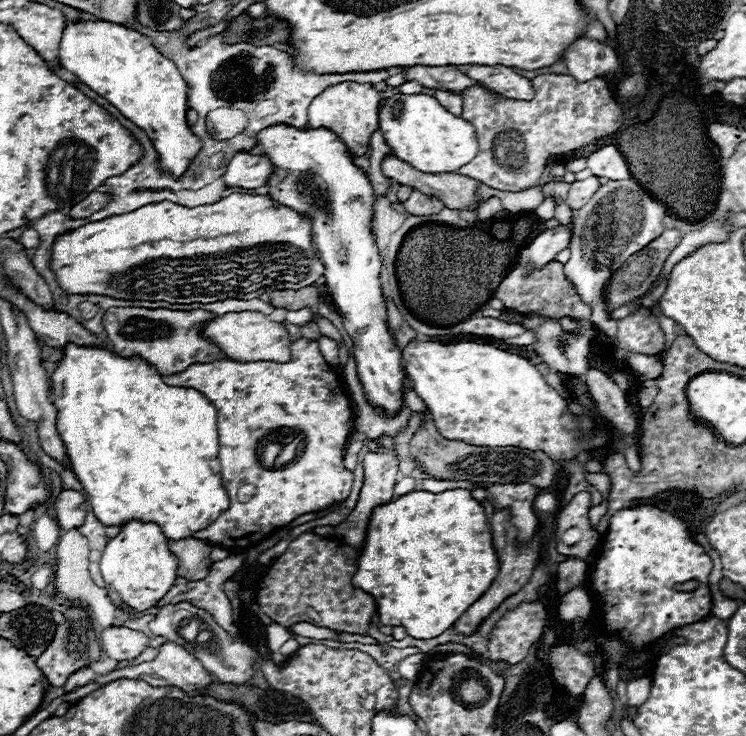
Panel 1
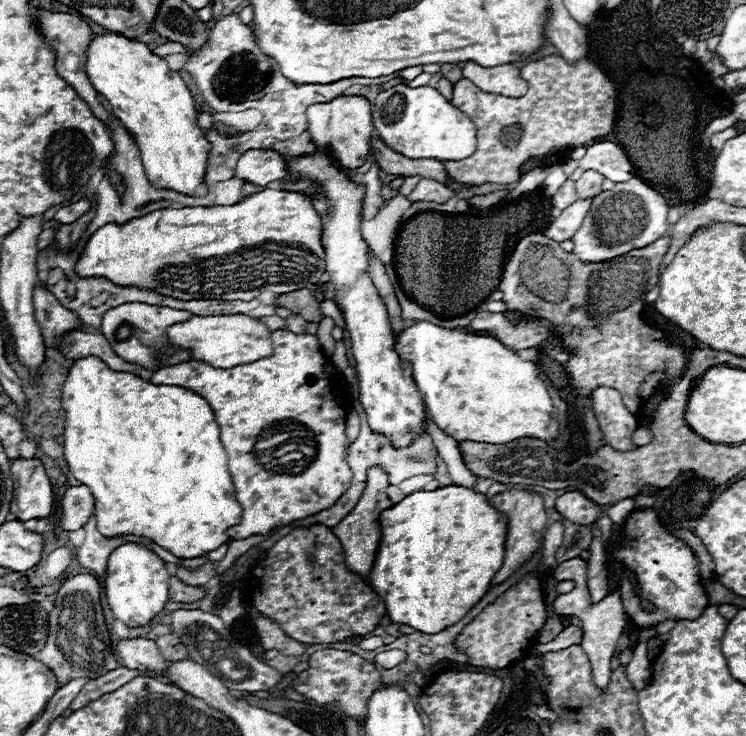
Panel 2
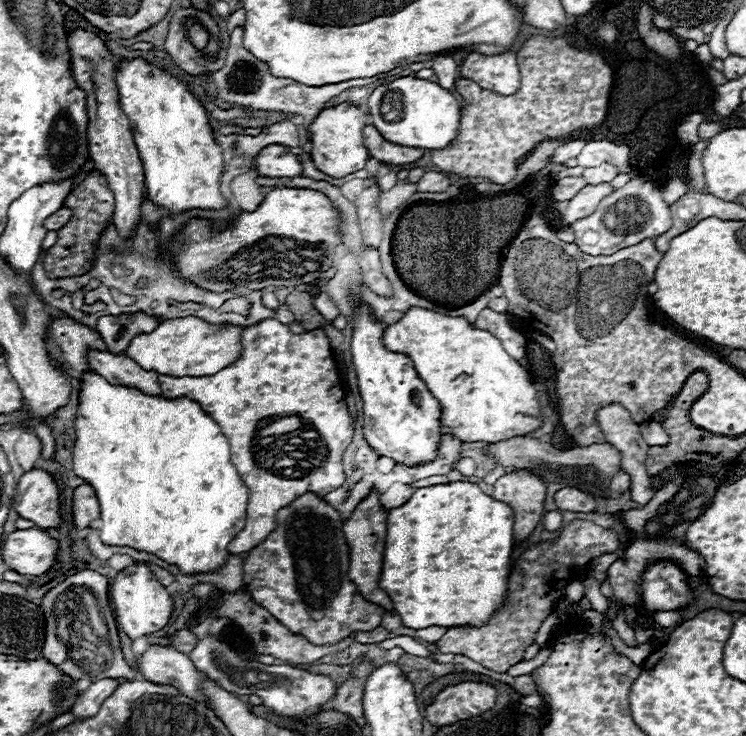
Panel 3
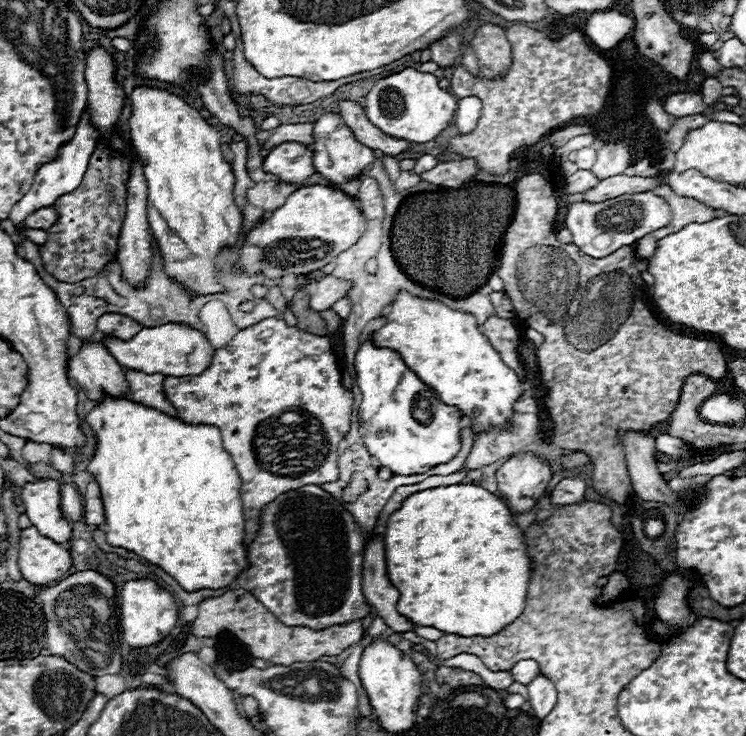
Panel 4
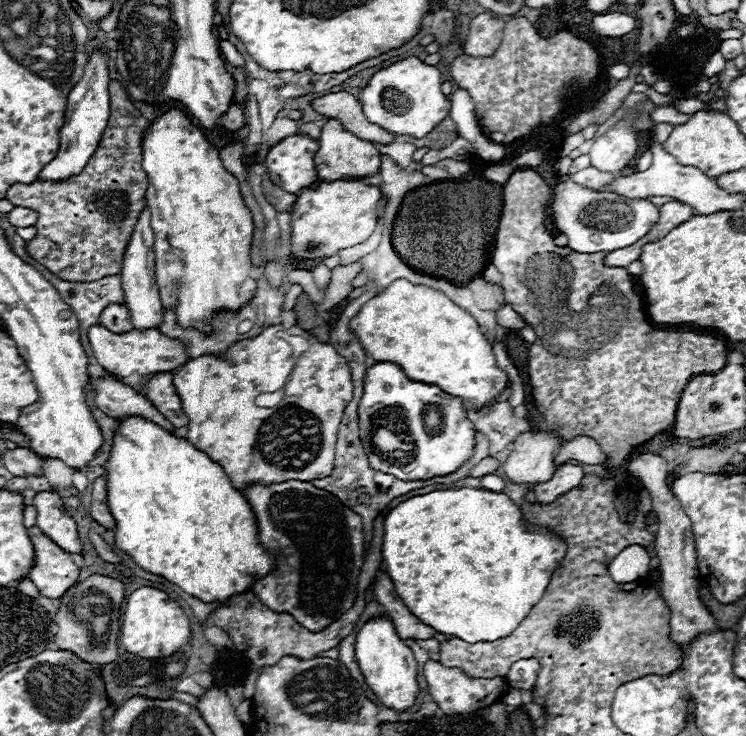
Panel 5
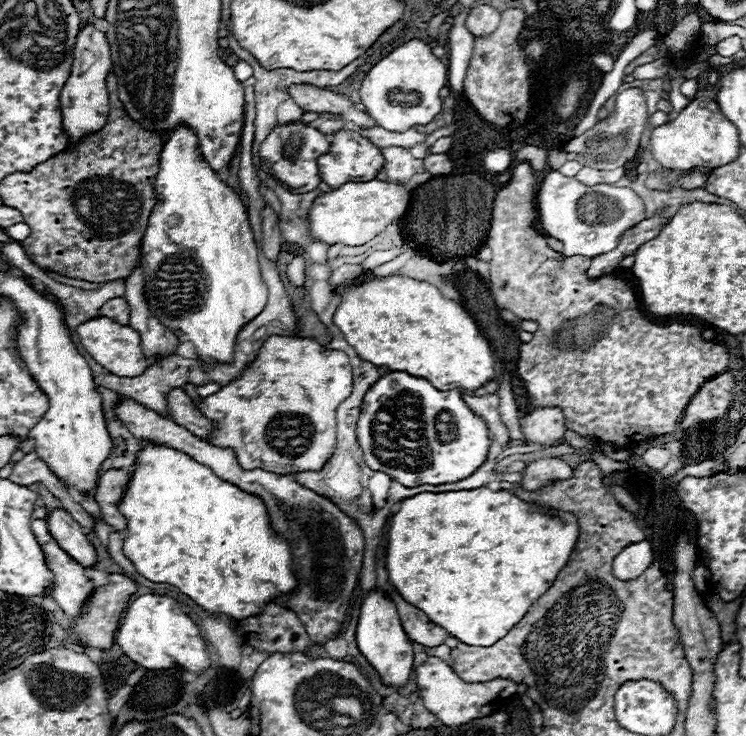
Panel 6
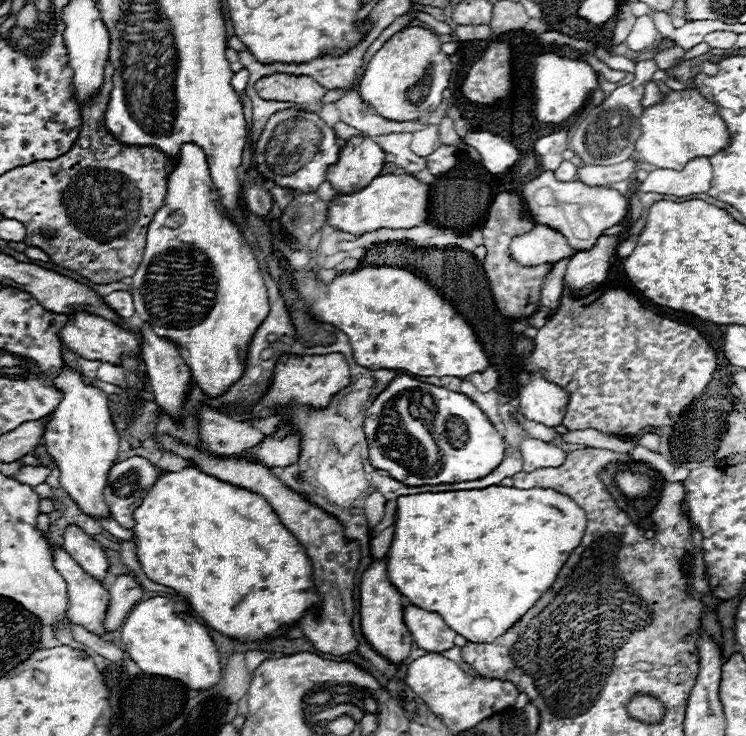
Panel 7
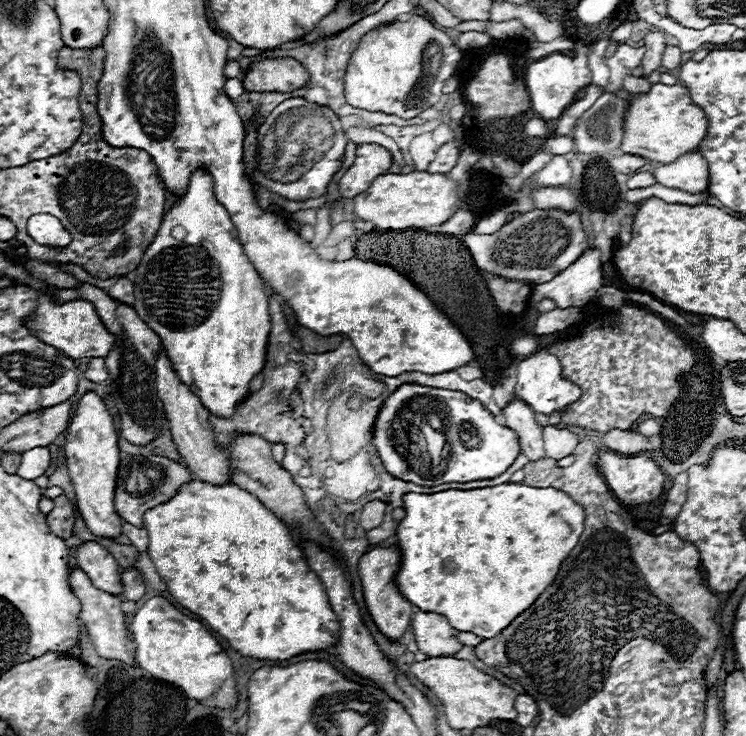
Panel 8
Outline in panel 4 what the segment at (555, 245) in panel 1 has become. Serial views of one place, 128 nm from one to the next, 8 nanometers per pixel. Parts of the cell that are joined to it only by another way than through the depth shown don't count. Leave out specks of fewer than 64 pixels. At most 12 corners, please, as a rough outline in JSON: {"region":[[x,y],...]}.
{"region":[[612,176],[582,194],[604,202],[620,194],[654,190],[656,178]]}

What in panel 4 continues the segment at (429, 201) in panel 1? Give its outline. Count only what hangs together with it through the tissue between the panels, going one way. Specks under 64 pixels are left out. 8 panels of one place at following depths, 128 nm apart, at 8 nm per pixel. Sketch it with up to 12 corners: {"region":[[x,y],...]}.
{"region":[[472,158],[440,162],[420,178],[442,188],[460,184],[478,172]]}

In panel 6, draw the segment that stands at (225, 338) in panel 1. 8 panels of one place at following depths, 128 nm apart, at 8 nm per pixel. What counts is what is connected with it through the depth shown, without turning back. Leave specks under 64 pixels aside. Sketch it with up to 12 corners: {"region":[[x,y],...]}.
{"region":[[92,318],[76,328],[82,346],[116,376],[140,376],[144,356],[130,326]]}

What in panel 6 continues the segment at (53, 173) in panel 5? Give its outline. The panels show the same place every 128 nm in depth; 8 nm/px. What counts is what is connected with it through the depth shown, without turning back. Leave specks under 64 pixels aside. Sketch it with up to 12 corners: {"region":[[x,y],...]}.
{"region":[[84,26],[60,92],[70,148],[108,122],[106,34]]}

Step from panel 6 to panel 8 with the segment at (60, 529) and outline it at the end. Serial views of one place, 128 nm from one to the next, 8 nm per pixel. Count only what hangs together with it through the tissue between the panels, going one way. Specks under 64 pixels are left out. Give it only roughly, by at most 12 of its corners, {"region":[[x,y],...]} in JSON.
{"region":[[96,542],[76,550],[92,584],[118,596],[120,566]]}

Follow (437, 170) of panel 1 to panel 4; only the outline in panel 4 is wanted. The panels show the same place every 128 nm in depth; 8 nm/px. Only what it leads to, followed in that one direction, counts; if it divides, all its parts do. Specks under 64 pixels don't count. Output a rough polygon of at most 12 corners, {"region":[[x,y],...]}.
{"region":[[406,68],[366,94],[392,138],[430,142],[458,108],[434,74]]}

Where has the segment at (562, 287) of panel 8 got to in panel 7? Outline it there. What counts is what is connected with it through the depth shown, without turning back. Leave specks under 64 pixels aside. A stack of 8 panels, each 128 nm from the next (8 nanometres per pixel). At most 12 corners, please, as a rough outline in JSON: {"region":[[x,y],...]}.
{"region":[[602,236],[568,262],[564,282],[576,296],[606,280],[620,236]]}

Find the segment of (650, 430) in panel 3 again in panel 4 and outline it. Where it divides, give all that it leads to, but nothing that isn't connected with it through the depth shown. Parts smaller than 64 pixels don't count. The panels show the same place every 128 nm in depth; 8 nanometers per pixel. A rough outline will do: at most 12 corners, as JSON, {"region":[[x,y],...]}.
{"region":[[670,434],[656,436],[656,450],[674,458],[686,444]]}

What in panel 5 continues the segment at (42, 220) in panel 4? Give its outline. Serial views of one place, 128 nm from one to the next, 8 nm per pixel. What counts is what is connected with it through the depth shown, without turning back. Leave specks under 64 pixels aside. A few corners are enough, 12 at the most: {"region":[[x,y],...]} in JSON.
{"region":[[16,206],[8,222],[18,228],[34,226],[38,212]]}

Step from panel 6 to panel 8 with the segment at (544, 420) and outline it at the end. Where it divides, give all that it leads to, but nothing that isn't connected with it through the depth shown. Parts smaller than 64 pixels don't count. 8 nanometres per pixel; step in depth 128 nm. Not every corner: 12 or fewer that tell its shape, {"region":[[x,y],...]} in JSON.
{"region":[[540,350],[516,370],[516,396],[550,416],[582,390]]}

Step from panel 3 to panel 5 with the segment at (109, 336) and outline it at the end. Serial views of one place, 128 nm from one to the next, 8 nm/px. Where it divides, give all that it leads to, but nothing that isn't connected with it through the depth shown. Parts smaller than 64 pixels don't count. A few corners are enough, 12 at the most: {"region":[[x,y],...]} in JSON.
{"region":[[110,304],[98,324],[116,334],[134,330],[128,308]]}

